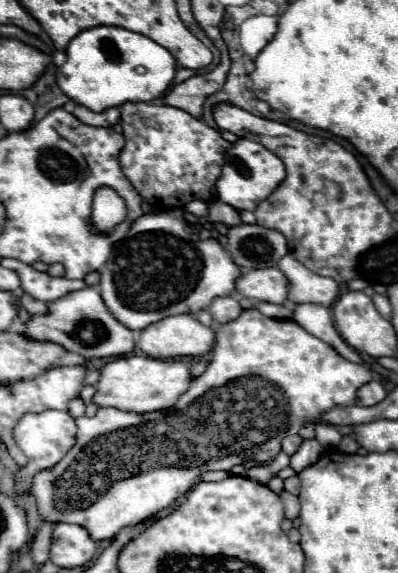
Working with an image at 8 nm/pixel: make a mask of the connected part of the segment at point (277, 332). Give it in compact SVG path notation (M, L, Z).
M251 308L245 310L235 322L229 324L217 324L215 326L215 348L209 360L207 370L195 378L189 386L189 390L185 394L179 396L177 404L169 410L159 410L159 412L149 412L149 414L135 414L135 412L123 412L117 408L99 408L97 414L93 418L81 416L77 418L77 442L75 446L65 454L65 458L55 464L53 468L47 468L43 472L39 472L33 478L33 496L37 500L37 510L41 514L41 518L45 522L67 522L67 524L79 524L83 526L93 540L115 540L115 536L127 528L127 526L137 526L139 522L151 518L153 514L163 512L165 508L173 506L177 502L177 498L181 498L191 486L195 486L199 482L199 474L205 470L229 470L231 466L237 464L247 464L247 462L255 462L255 464L265 464L271 462L279 452L281 452L281 440L285 436L297 434L299 428L303 426L303 422L307 420L321 420L321 414L327 412L333 406L351 406L355 404L355 394L359 390L359 386L375 380L375 372L369 364L355 364L345 360L343 356L337 354L337 350L329 344L325 344L323 340L315 338L313 334L309 334L303 326L299 326L295 320L277 320L277 318L267 318L263 316L259 310Z

